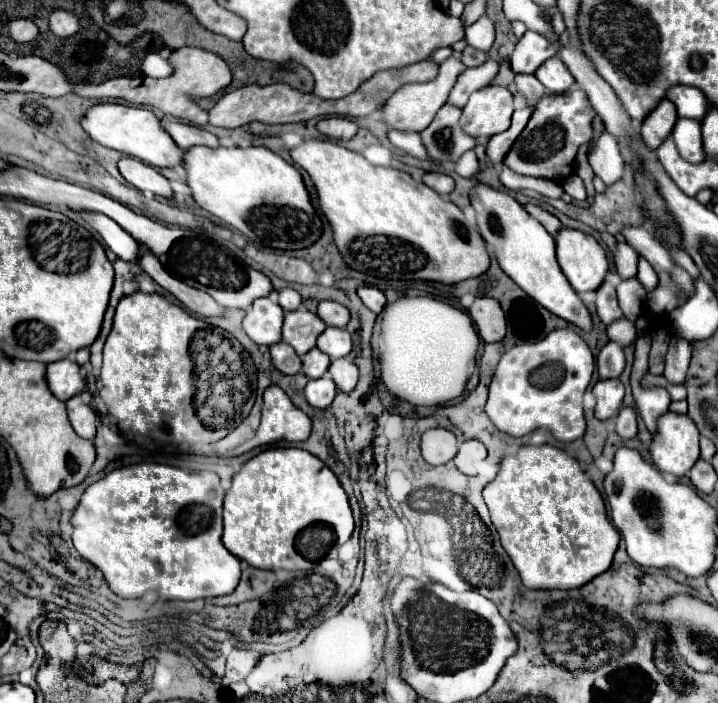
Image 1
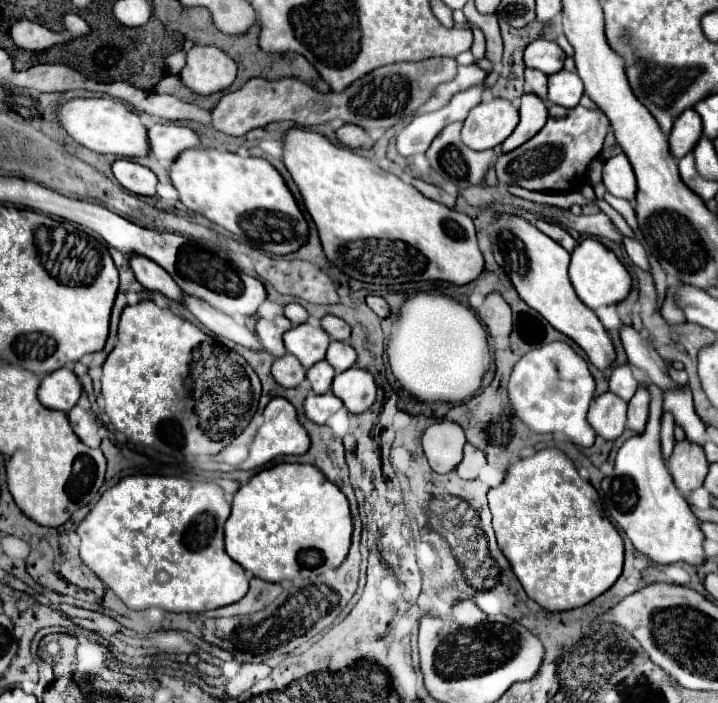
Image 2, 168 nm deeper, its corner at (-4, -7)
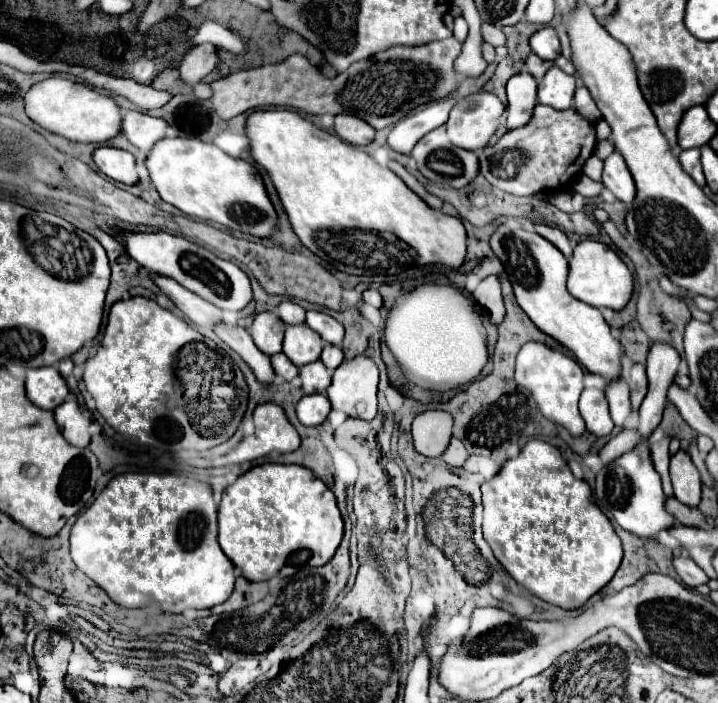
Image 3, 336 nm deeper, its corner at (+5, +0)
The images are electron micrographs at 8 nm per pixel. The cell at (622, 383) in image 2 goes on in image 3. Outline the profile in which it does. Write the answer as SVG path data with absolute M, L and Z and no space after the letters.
M623 378L611 382L605 388L605 394L607 394L607 400L609 400L609 412L611 412L611 418L613 418L615 426L623 428L625 420L631 414L631 402L629 402L629 386L627 386L627 382Z

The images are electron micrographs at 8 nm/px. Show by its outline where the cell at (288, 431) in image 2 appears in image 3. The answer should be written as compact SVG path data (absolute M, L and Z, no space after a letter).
M261 404L255 408L255 434L243 438L243 442L229 454L217 458L217 466L241 464L255 458L263 458L271 452L293 452L299 448L299 434L285 418L285 412L277 404Z

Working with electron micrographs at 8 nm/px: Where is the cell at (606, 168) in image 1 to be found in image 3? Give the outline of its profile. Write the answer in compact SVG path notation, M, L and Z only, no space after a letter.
M613 152L605 160L603 168L603 184L617 196L617 200L631 204L635 198L635 182L633 176L619 152Z

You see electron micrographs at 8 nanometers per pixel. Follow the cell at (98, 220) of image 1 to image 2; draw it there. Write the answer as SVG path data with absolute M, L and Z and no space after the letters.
M128 255L128 261L130 261L130 267L134 271L134 277L150 291L160 291L176 301L182 301L182 291L180 287L172 281L172 277L162 269L158 267L154 261L146 259L144 255Z

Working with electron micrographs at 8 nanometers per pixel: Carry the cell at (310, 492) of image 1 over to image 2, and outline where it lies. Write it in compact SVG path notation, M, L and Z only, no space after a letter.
M280 463L256 473L238 489L232 501L232 513L224 525L224 535L226 553L254 577L270 583L310 579L326 569L336 569L346 559L352 539L352 515L346 495L330 483L318 467Z

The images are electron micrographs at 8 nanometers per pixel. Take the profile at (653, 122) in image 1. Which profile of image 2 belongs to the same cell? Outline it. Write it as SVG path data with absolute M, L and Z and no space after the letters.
M686 109L678 119L674 119L674 127L668 137L670 153L674 153L676 159L690 153L700 135L702 135L700 115L696 115L694 109Z

